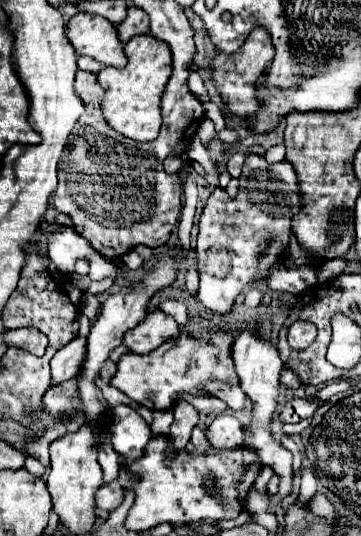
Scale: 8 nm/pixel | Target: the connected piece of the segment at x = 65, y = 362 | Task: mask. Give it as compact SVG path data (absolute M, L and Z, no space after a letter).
M76 336L72 342L62 346L50 362L52 386L74 378L78 374L78 368L82 366L84 354L86 354L86 338L82 336Z

